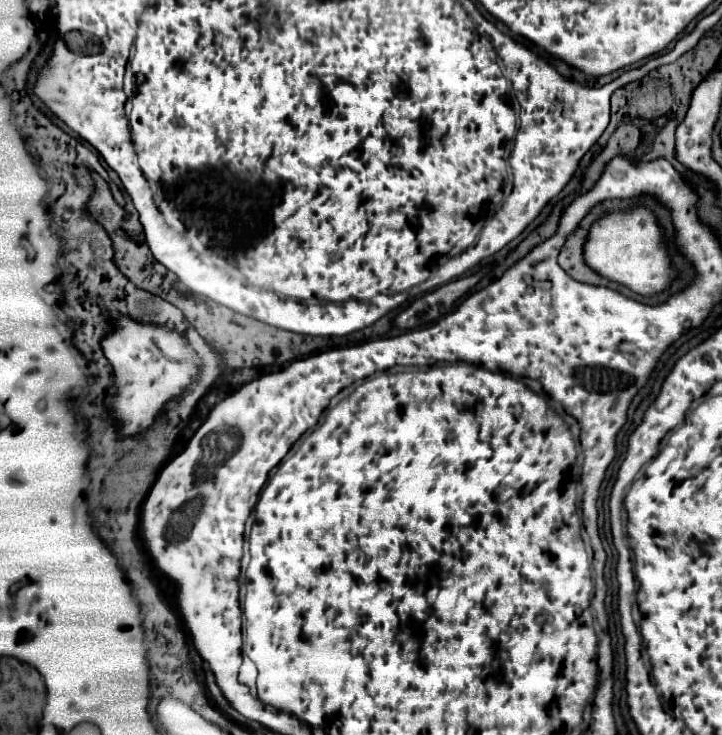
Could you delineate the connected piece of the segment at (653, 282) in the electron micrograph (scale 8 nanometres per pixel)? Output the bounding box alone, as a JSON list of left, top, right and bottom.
[585,207,675,295]

